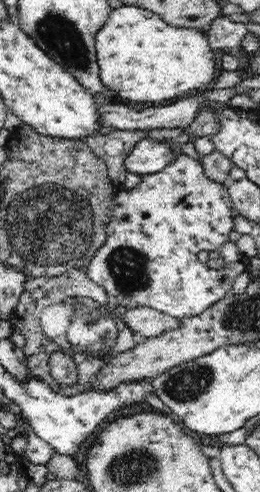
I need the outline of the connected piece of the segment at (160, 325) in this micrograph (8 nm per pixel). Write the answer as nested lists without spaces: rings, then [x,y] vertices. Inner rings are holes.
[[[149,307],[128,309],[121,318],[127,326],[140,335],[148,338],[158,337],[160,334],[178,328],[180,319],[173,318],[164,312]]]

